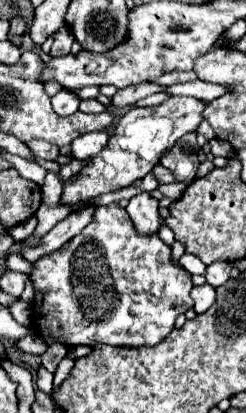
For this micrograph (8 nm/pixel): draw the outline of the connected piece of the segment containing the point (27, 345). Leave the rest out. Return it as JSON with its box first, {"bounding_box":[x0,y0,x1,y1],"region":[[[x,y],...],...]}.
{"bounding_box":[16,335,47,356],"region":[[[30,335],[18,340],[16,347],[23,352],[40,356],[47,350],[45,344],[39,337],[30,338]]]}

